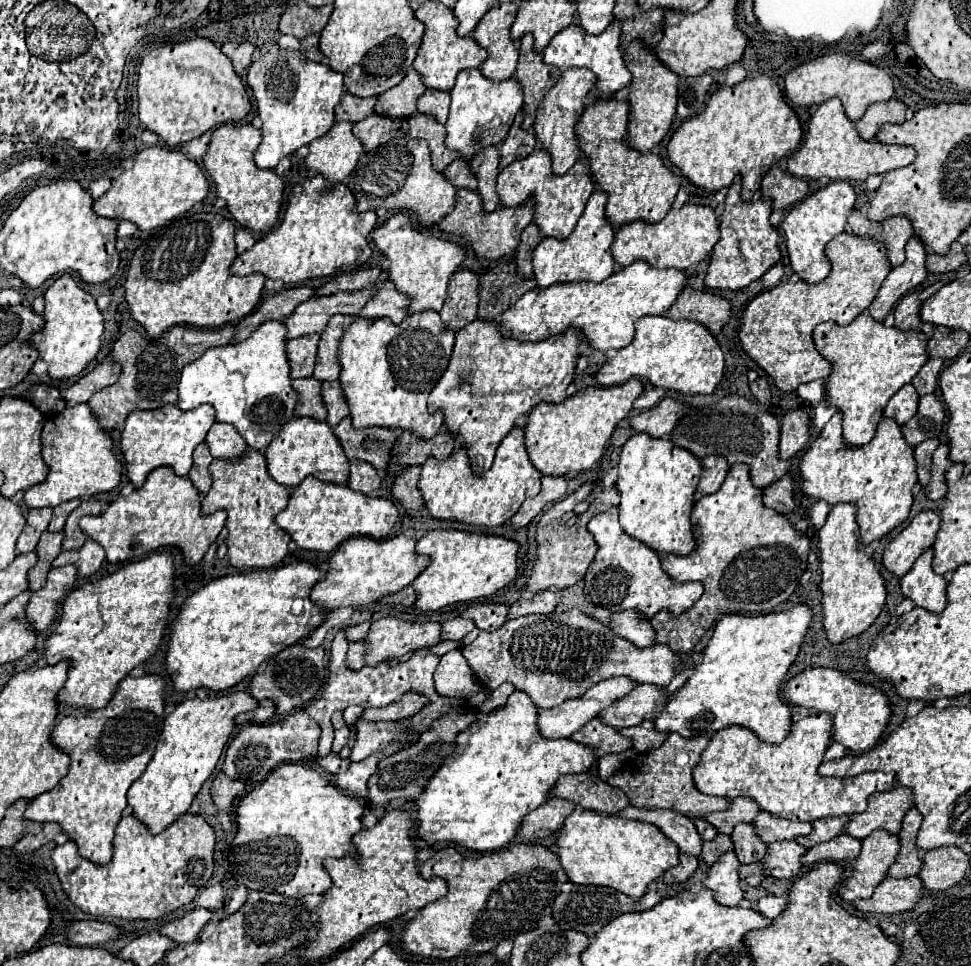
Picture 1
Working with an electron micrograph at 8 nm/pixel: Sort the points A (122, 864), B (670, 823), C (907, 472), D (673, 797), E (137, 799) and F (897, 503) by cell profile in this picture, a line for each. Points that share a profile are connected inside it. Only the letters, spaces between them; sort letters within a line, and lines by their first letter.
A
B
C F
D
E

